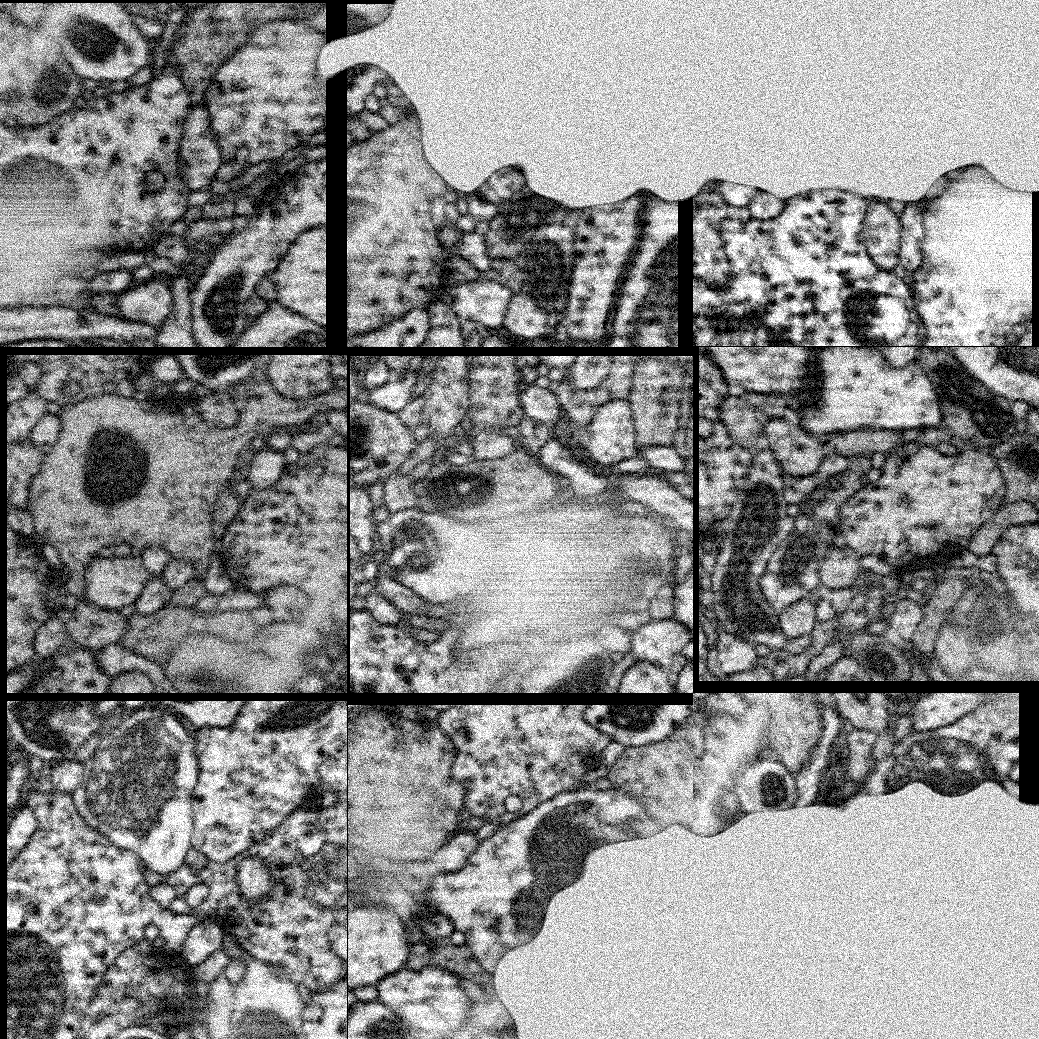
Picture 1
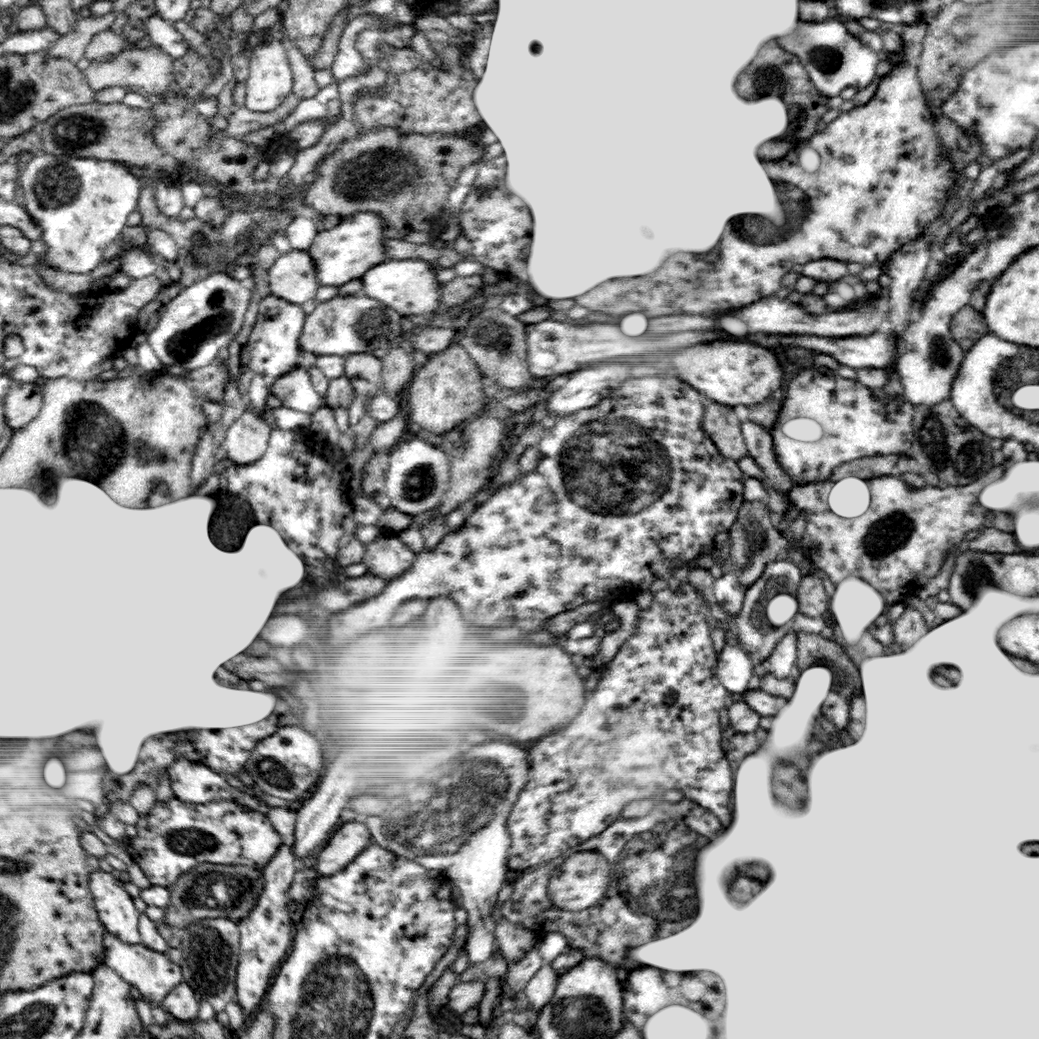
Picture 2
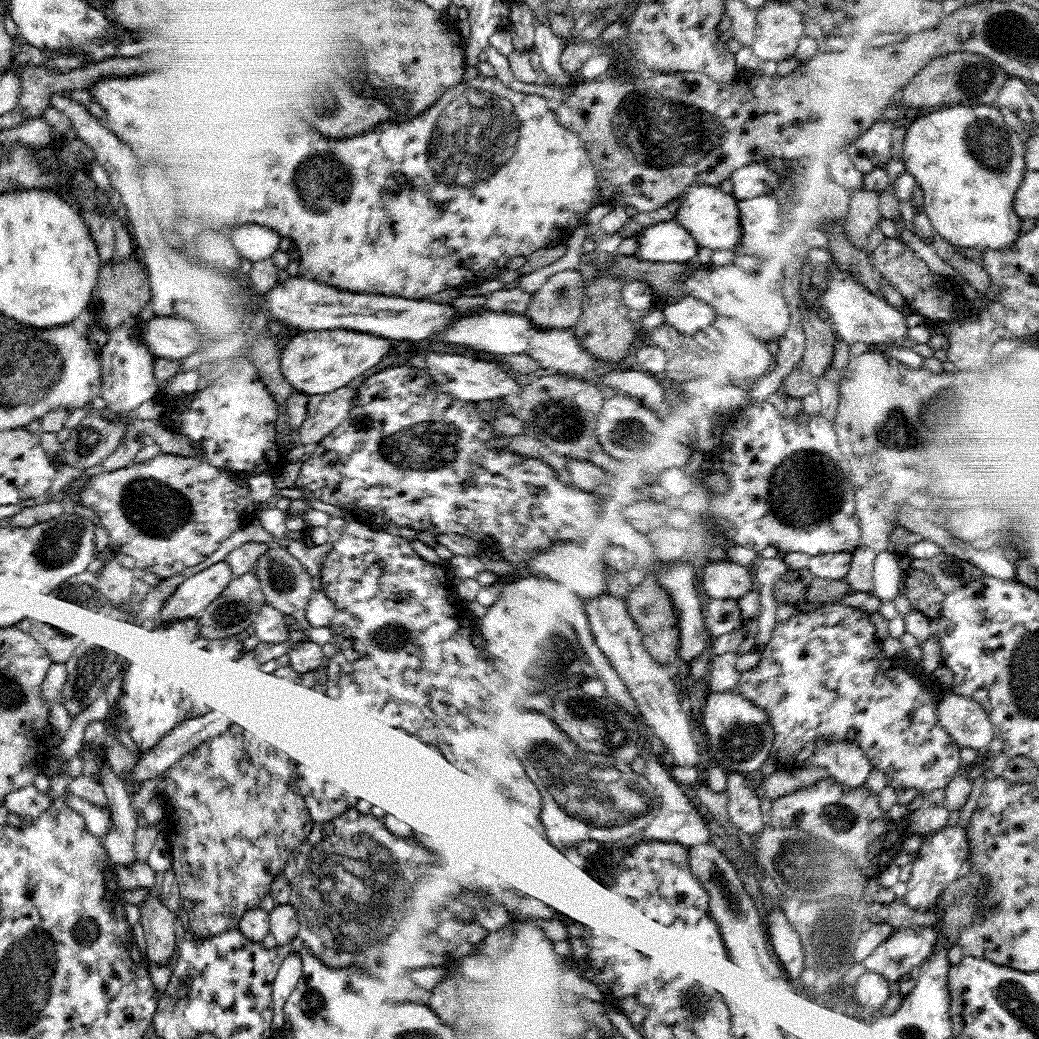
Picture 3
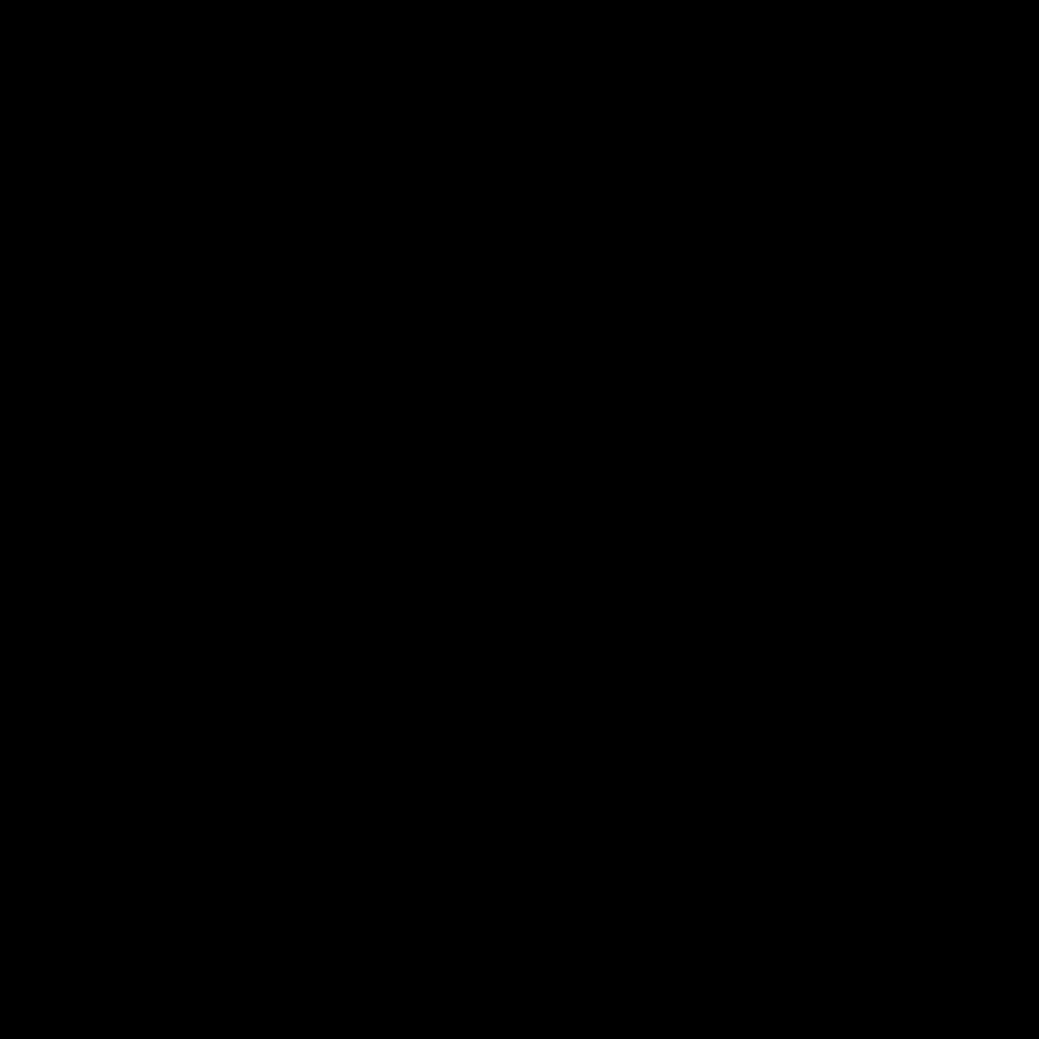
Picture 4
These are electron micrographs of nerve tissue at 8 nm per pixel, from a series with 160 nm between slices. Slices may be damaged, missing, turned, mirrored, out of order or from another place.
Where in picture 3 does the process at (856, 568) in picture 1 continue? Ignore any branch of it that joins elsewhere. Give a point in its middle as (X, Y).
(242, 559)

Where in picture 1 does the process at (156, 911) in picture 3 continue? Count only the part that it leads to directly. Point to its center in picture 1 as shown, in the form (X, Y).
(883, 234)

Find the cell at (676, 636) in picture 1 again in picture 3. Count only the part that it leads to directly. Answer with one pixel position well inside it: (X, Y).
(763, 235)

